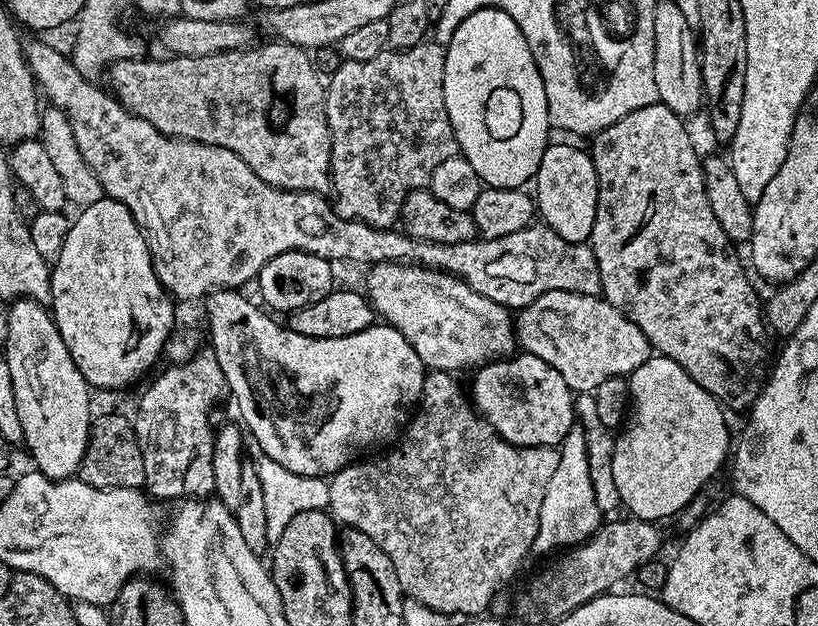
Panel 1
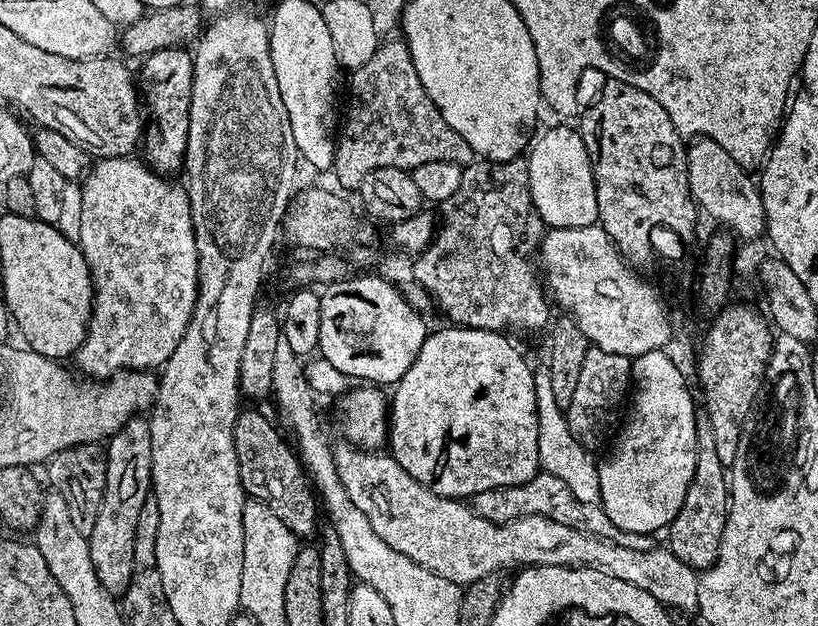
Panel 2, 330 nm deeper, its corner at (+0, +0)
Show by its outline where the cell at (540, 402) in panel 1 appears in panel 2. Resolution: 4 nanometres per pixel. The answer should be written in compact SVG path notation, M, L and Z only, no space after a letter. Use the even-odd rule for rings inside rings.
M447 327L441 332L433 331L424 339L422 350L418 350L418 358L414 358L410 370L406 370L400 383L395 385L396 397L393 395L390 400L390 455L400 463L402 470L406 470L406 474L410 474L410 478L422 482L422 486L426 486L434 494L448 496L451 500L471 498L483 492L494 492L497 488L509 488L512 484L524 484L531 480L540 468L533 365L530 366L524 361L523 354L508 341L511 339L507 335L481 328Z

